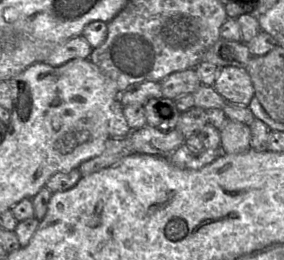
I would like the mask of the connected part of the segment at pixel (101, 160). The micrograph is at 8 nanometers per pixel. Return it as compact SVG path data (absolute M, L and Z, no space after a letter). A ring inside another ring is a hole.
M128 136L109 138L105 143L104 151L99 156L83 162L78 169L84 177L111 167L133 153L135 152Z

